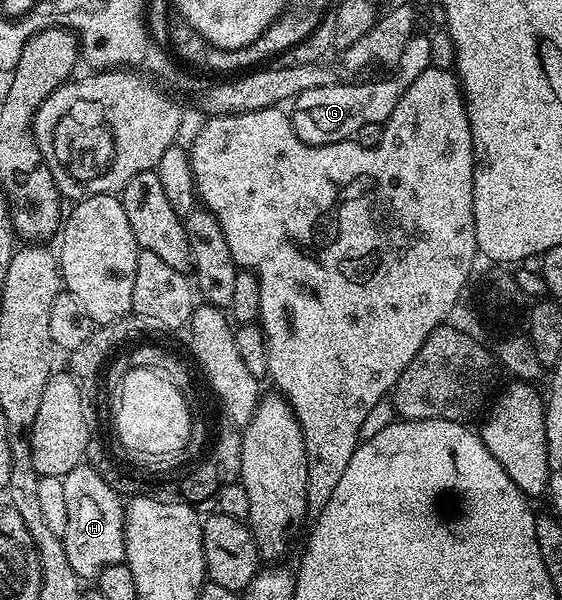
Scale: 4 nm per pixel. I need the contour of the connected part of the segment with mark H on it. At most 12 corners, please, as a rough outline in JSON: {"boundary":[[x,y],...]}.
{"boundary":[[91,465],[63,475],[81,580],[125,562],[125,500]]}

